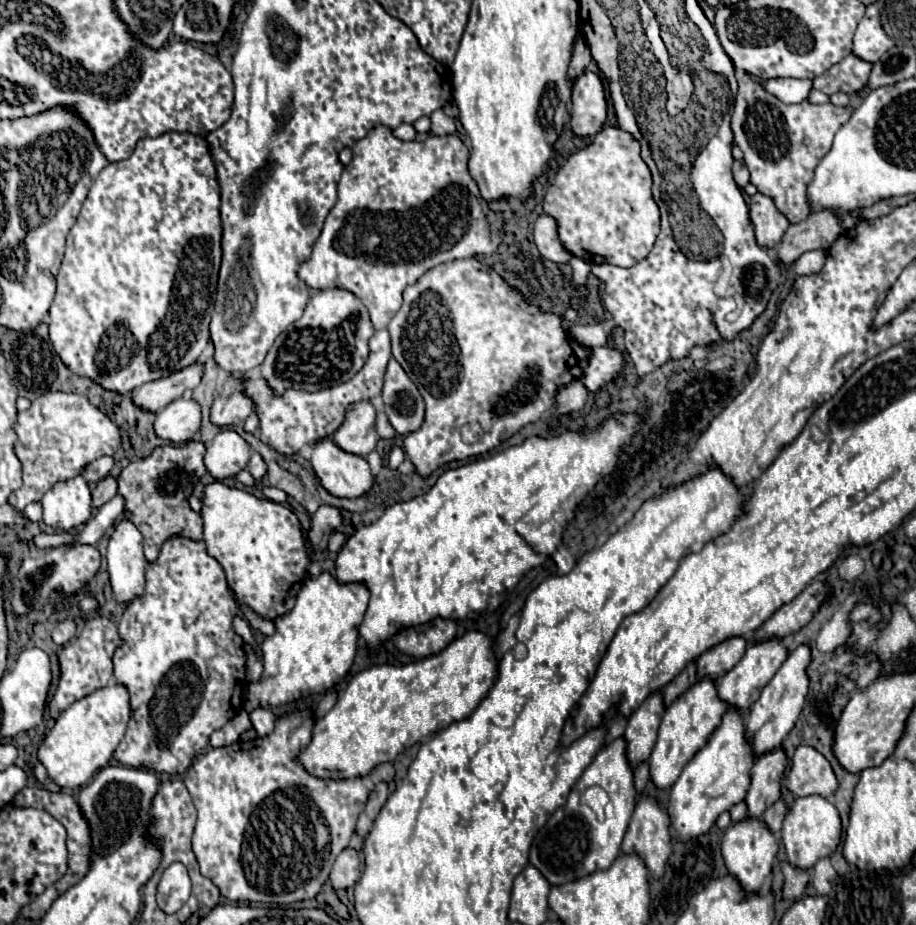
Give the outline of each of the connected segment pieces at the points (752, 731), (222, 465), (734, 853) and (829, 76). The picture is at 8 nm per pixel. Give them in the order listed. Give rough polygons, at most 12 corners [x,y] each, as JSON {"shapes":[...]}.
{"shapes":[[[796,646],[752,704],[756,756],[778,748],[804,708],[810,646]],[[220,430],[204,464],[212,478],[232,478],[250,460],[248,442]],[[760,818],[730,824],[726,868],[746,892],[760,890],[778,842]],[[846,56],[814,78],[828,96],[858,92],[868,84],[870,62]]]}

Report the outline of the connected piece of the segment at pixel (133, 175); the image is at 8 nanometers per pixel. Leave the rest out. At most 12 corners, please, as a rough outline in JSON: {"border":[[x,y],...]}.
{"border":[[206,138],[138,140],[68,234],[50,340],[128,394],[194,364],[222,258]]}

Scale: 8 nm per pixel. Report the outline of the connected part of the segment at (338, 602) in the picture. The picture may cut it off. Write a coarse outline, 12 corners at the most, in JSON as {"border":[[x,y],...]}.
{"border":[[328,572],[260,646],[246,710],[334,688],[370,592]]}

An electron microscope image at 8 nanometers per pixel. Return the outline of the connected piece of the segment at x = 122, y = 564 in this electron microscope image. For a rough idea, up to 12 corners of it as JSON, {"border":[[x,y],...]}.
{"border":[[114,524],[106,560],[118,602],[144,592],[142,534]]}

